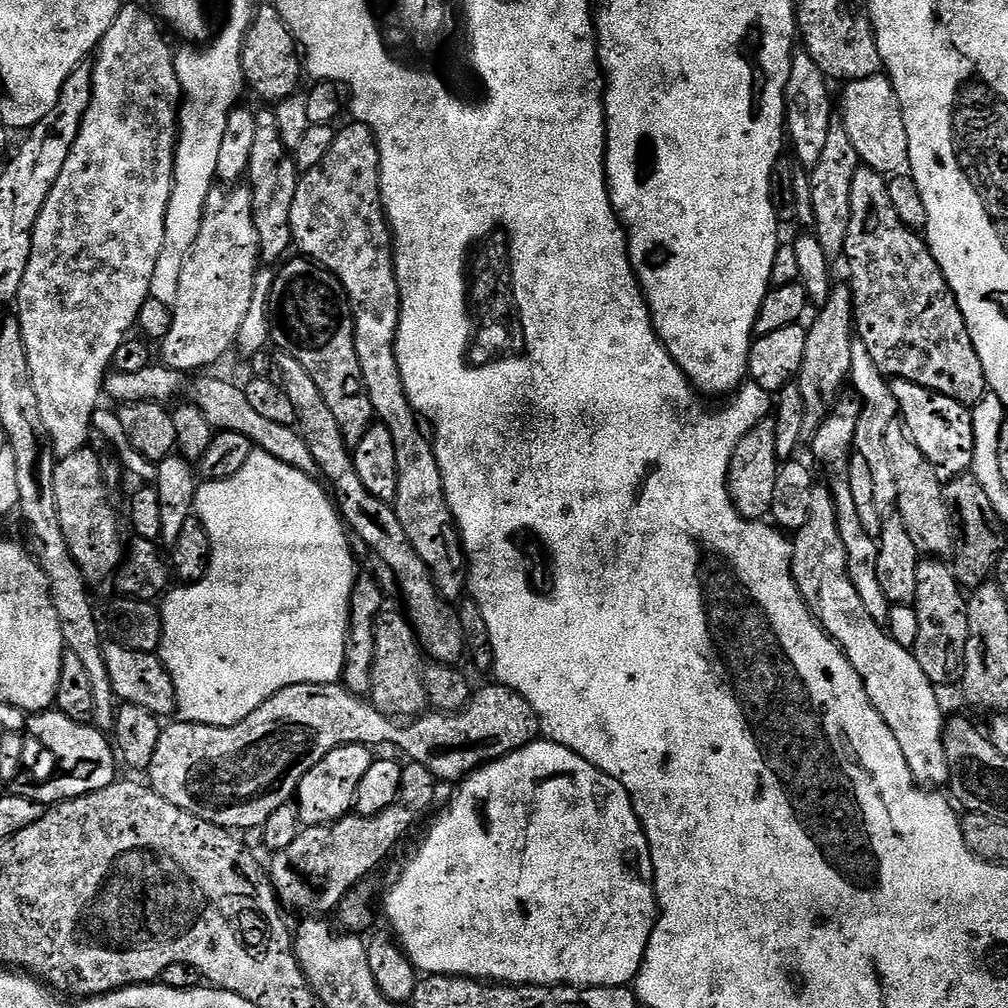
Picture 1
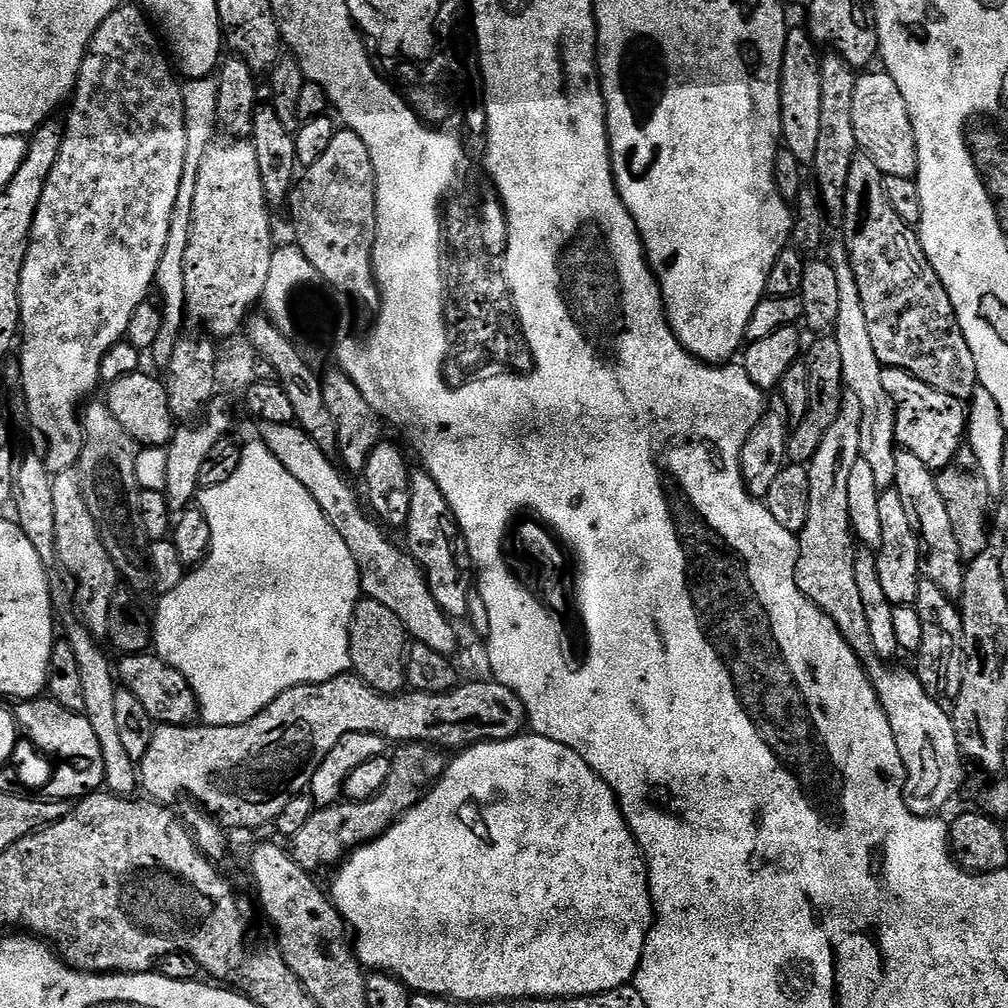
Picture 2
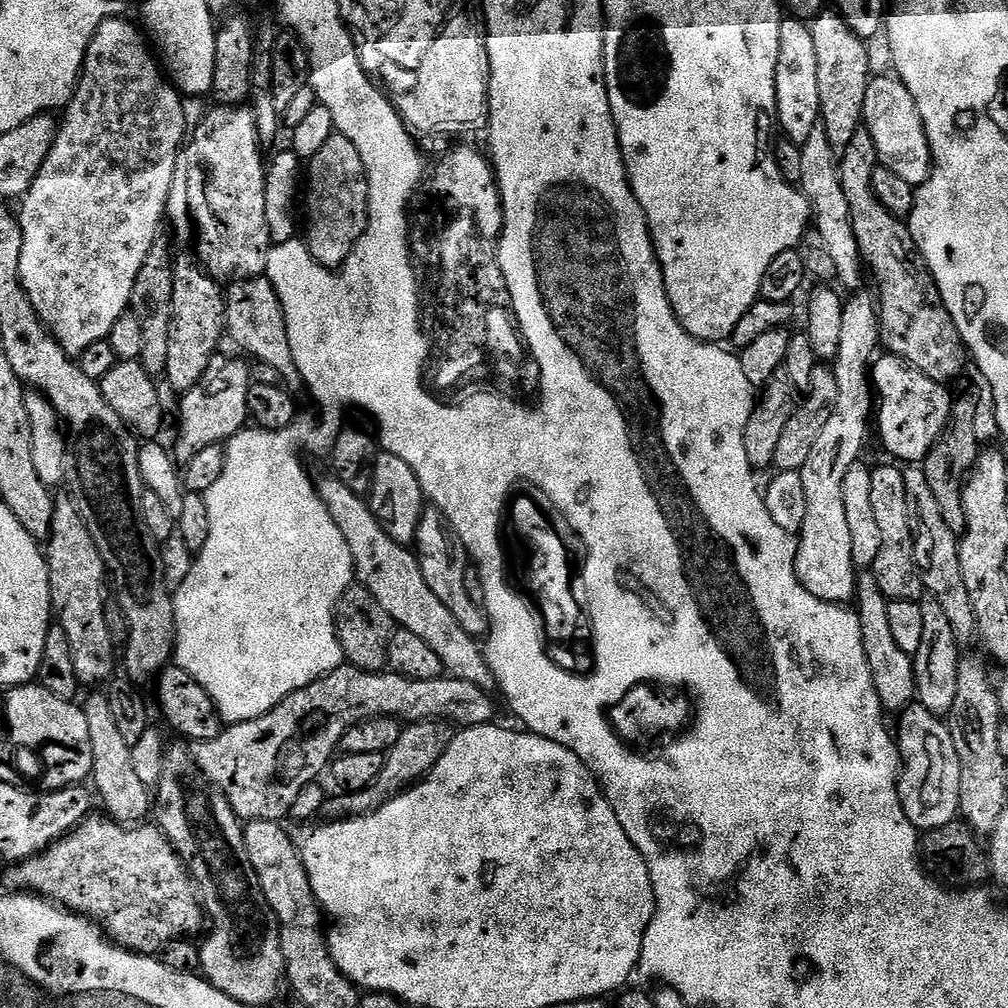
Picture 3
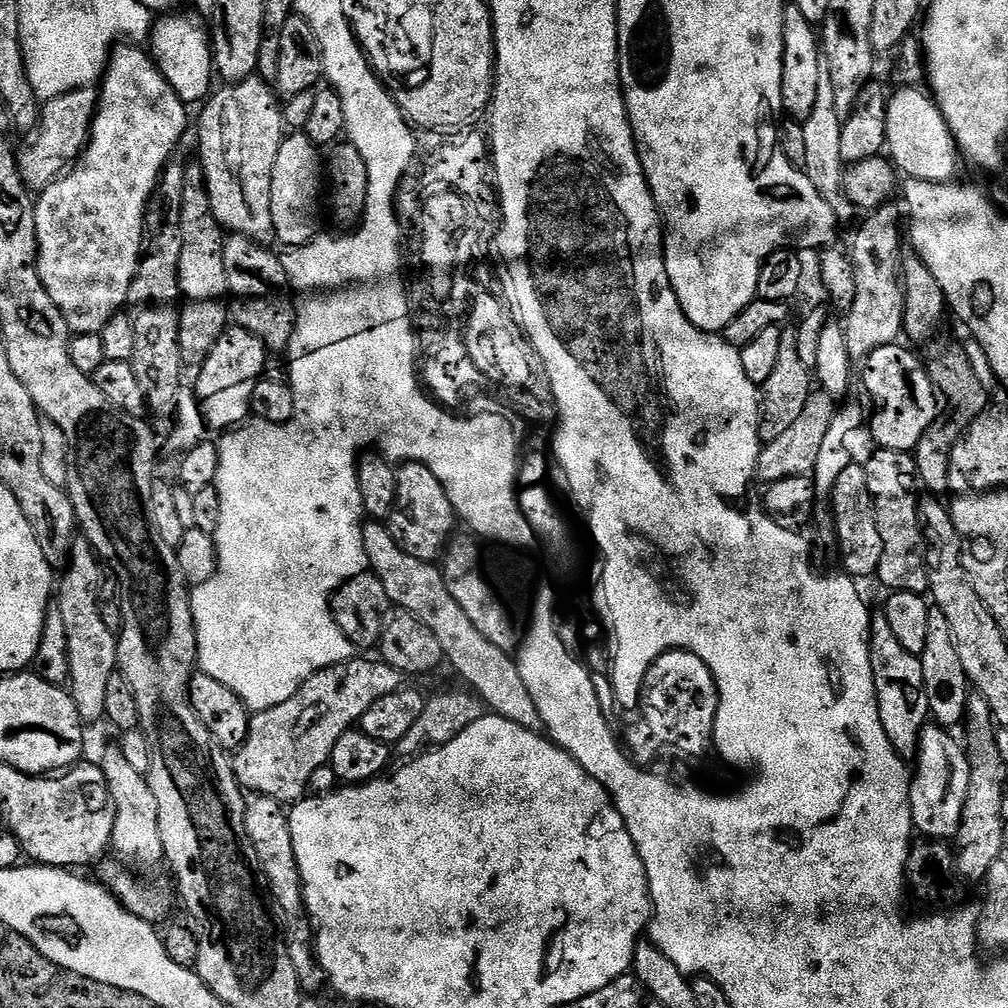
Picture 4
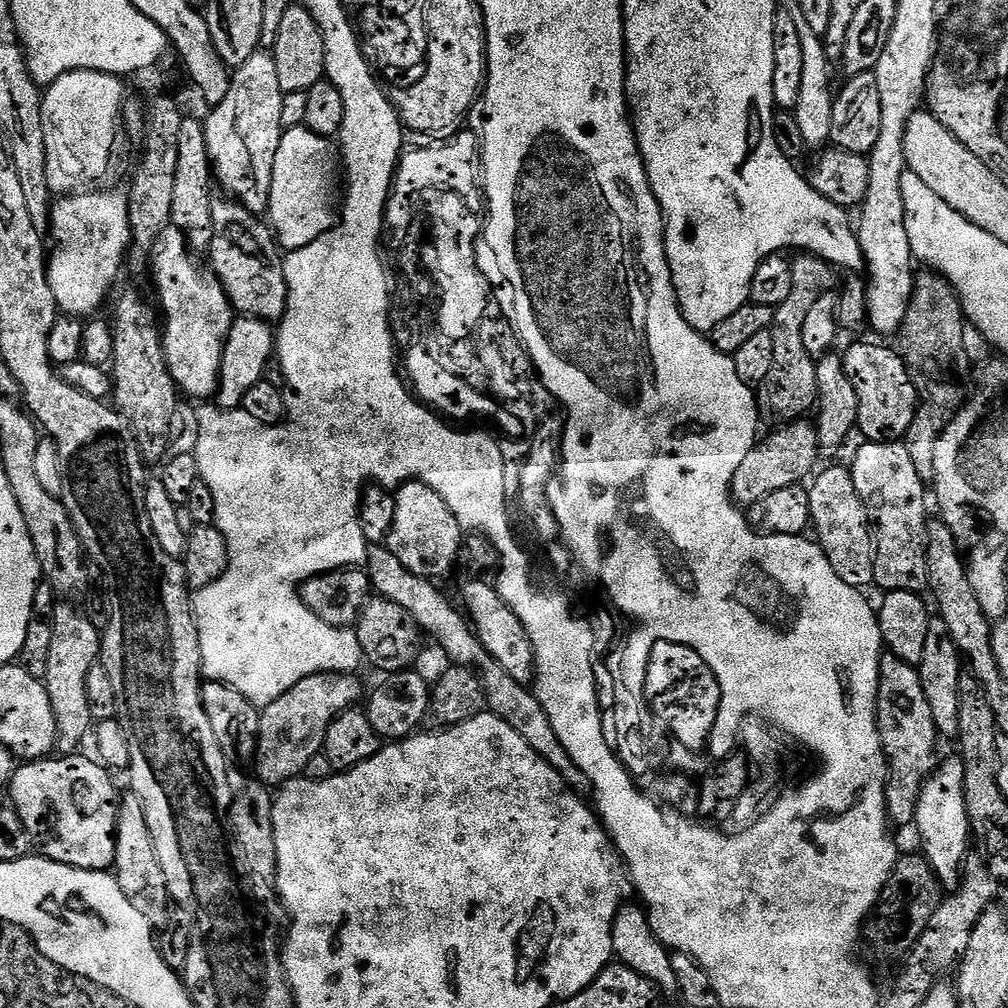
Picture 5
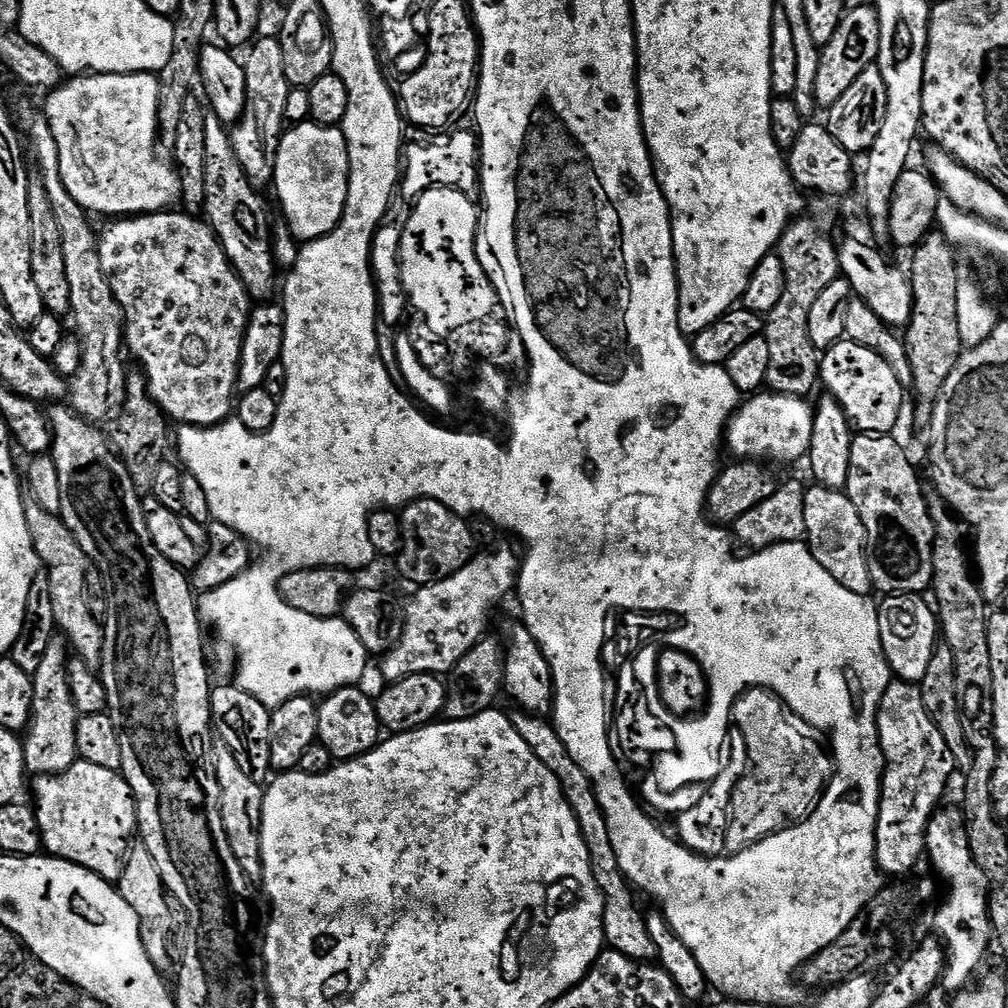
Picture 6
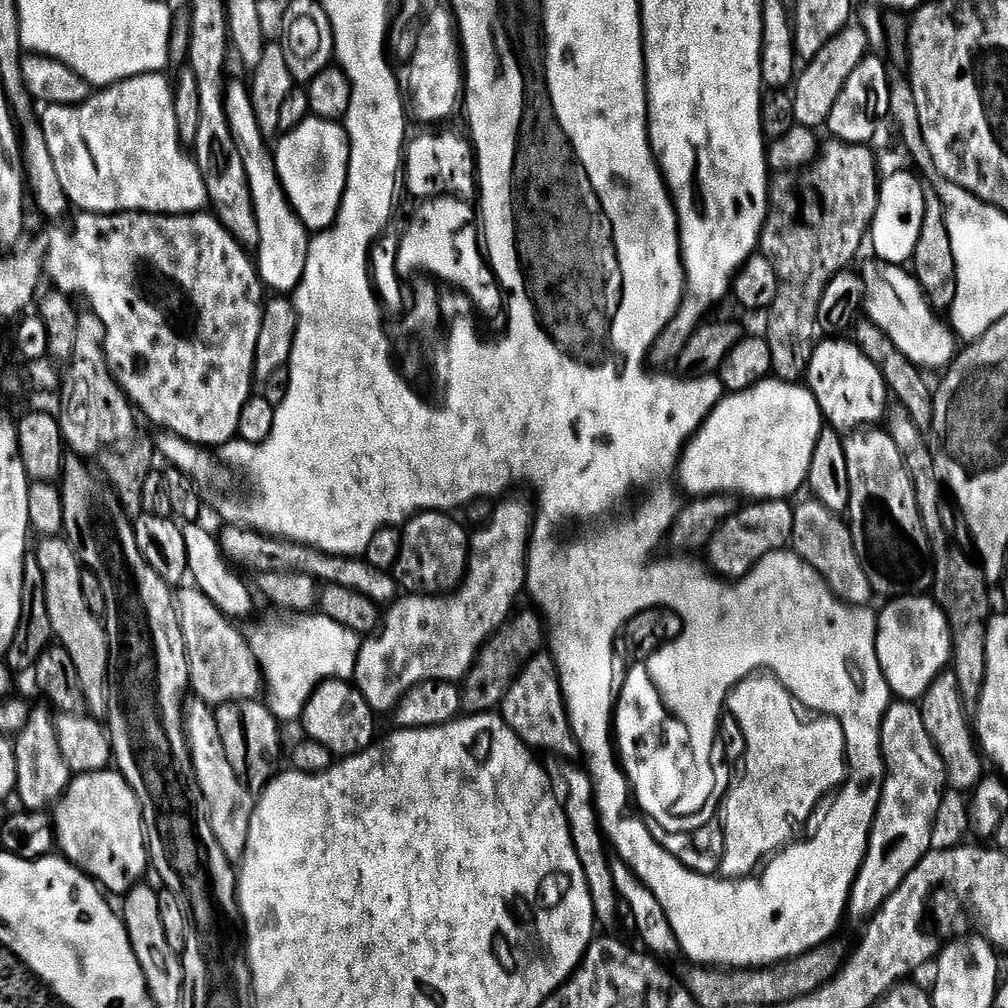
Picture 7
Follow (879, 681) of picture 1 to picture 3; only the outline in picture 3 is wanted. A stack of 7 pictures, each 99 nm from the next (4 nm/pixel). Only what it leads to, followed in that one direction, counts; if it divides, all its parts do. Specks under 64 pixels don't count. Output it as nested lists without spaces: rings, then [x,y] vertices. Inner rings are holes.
[[[863,292],[853,293],[851,299],[845,301],[842,314],[842,342],[840,354],[836,357],[833,366],[835,398],[830,417],[827,418],[826,427],[816,442],[815,449],[808,462],[799,471],[802,478],[803,490],[806,493],[806,517],[798,534],[797,561],[828,560],[828,564],[820,564],[816,568],[816,584],[809,583],[807,590],[820,600],[829,600],[832,604],[847,605],[857,595],[857,573],[852,563],[853,543],[850,537],[850,526],[847,525],[845,503],[842,502],[842,482],[850,466],[859,461],[859,456],[865,442],[866,430],[870,428],[870,419],[874,410],[874,392],[870,381],[870,365],[877,353],[879,339],[879,313],[875,301]],[[919,706],[905,708],[899,713],[898,720],[902,770],[908,774],[908,780],[900,777],[899,783],[904,786],[904,792],[908,792],[908,796],[912,796],[912,792],[916,792],[916,796],[920,796],[920,792],[927,792],[929,795],[932,788],[936,788],[936,792],[959,792],[959,756],[952,740],[951,727],[941,717],[930,714]]]

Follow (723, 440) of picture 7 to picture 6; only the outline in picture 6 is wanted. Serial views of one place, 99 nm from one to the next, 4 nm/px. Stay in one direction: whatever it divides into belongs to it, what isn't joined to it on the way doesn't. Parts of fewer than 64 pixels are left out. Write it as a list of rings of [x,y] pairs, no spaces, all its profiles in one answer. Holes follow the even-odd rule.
[[[771,390],[745,399],[726,429],[727,451],[729,448],[736,455],[733,457],[748,462],[777,460],[780,464],[792,464],[795,460],[803,461],[809,455],[816,416],[813,405],[808,403],[799,396],[781,396]]]

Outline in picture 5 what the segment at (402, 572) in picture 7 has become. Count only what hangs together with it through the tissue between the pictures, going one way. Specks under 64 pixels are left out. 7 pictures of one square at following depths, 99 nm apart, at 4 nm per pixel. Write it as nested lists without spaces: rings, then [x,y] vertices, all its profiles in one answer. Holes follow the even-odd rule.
[[[420,480],[401,484],[395,493],[395,522],[390,537],[392,551],[411,573],[440,578],[436,576],[444,575],[463,551],[463,523],[442,496]]]

